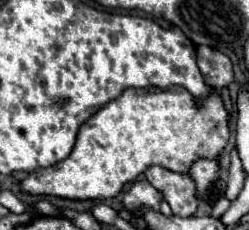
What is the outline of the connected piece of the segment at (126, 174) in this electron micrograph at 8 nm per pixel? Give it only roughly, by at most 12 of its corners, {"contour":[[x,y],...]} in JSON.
{"contour":[[197,47],[213,93],[125,89],[23,191],[107,199],[149,165],[187,173],[231,135],[227,55]]}

